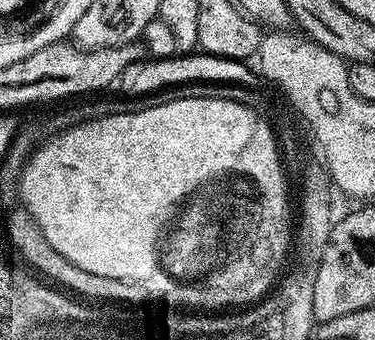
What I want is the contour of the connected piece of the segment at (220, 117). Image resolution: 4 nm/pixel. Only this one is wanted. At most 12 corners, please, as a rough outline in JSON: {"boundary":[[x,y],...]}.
{"boundary":[[185,96],[49,137],[17,195],[52,249],[146,282],[247,105]]}

